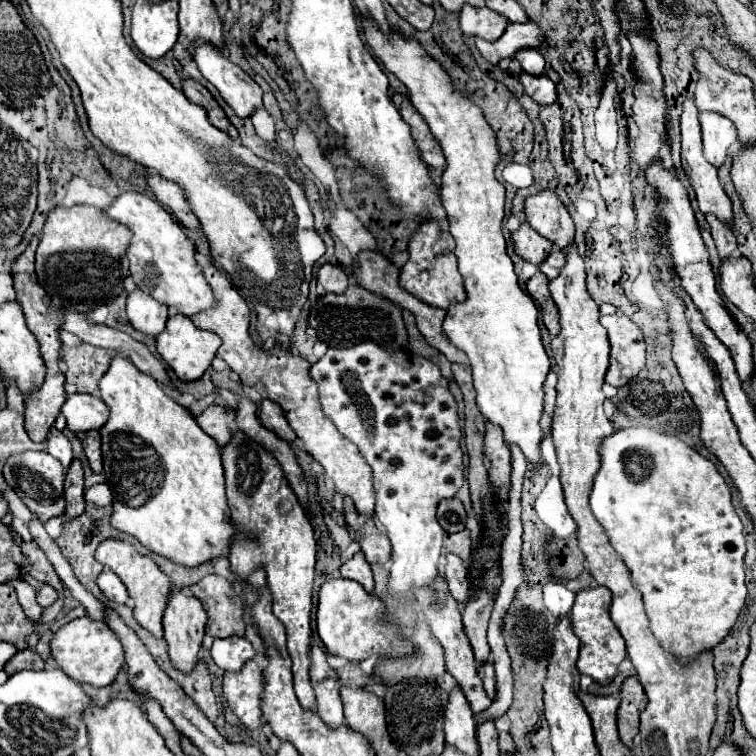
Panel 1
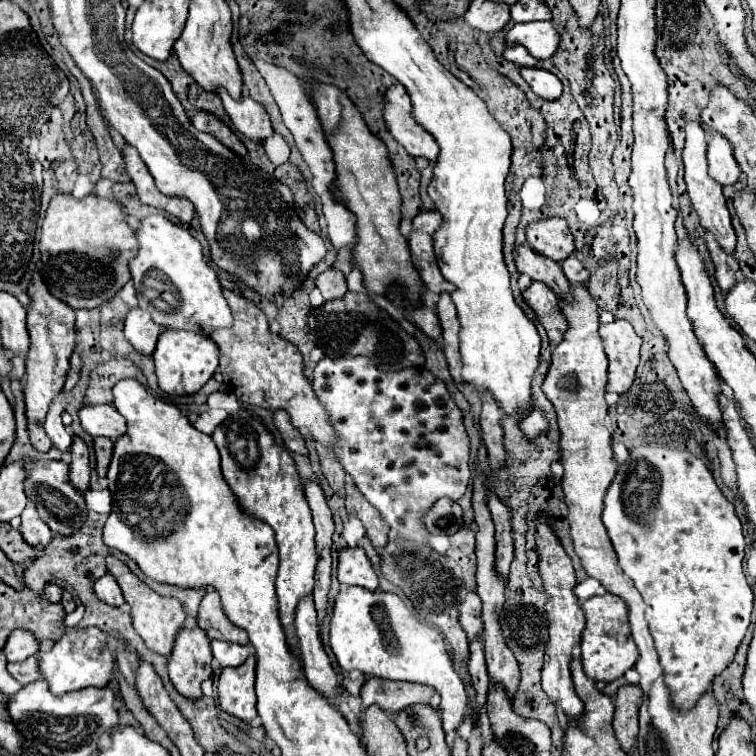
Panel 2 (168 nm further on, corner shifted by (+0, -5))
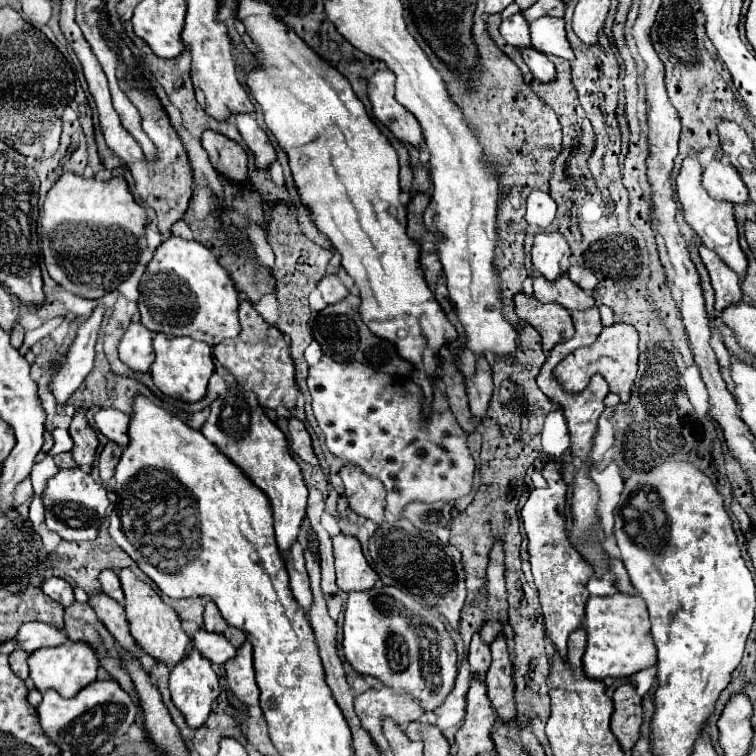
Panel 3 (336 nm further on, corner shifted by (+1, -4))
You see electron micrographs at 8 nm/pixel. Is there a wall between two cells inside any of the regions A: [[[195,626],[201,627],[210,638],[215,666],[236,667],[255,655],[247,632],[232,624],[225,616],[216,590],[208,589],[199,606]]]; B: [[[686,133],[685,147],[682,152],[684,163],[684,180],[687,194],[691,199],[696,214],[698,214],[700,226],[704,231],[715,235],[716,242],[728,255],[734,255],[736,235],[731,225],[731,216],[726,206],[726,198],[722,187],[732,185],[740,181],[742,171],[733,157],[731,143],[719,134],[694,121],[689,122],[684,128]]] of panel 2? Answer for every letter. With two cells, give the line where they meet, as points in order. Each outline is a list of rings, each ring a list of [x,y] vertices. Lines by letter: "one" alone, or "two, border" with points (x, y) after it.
A: two, border (210, 640), (215, 638), (234, 643), (249, 644)
B: two, border (707, 130), (705, 150), (707, 172), (722, 186)

